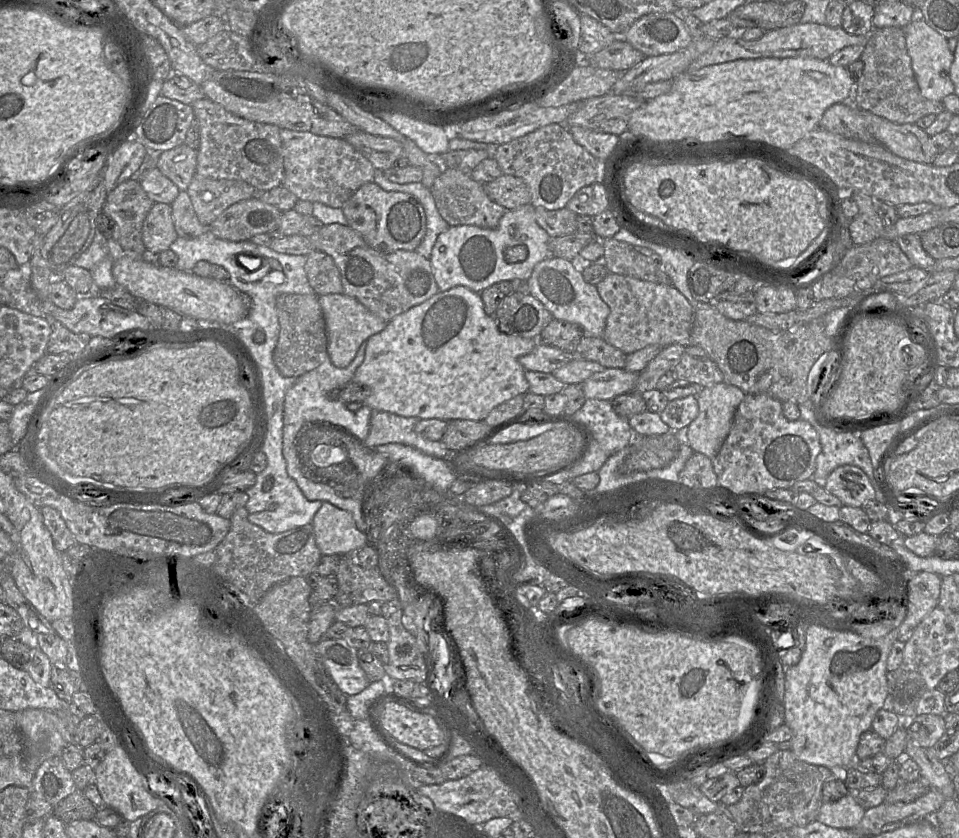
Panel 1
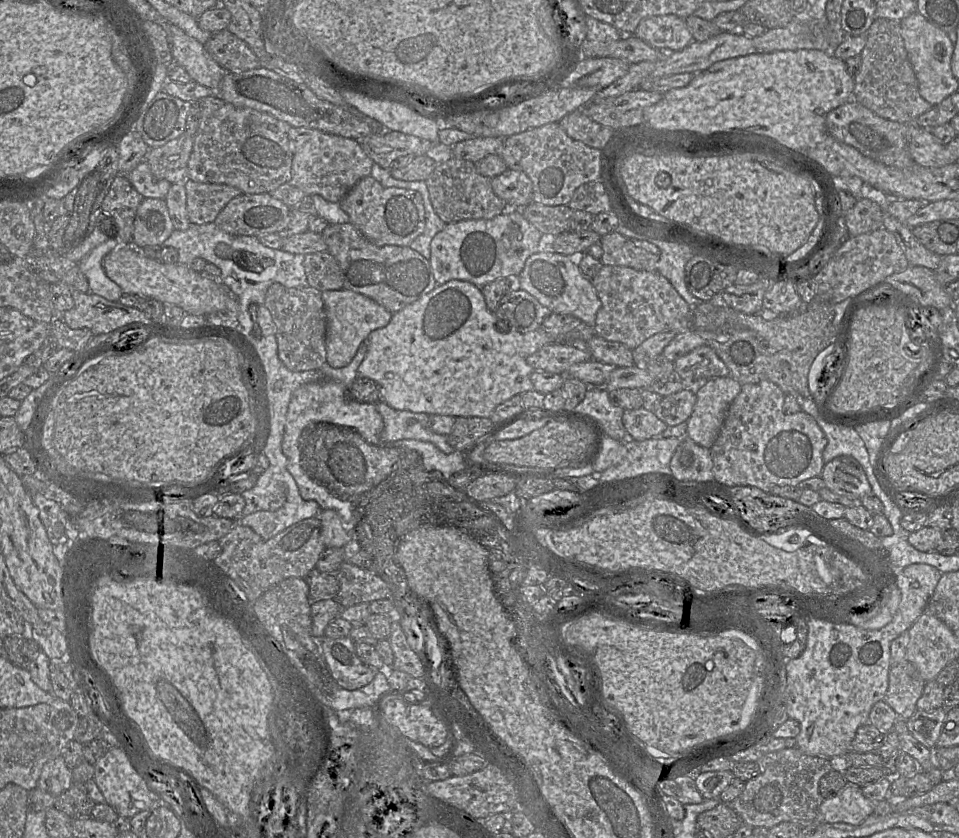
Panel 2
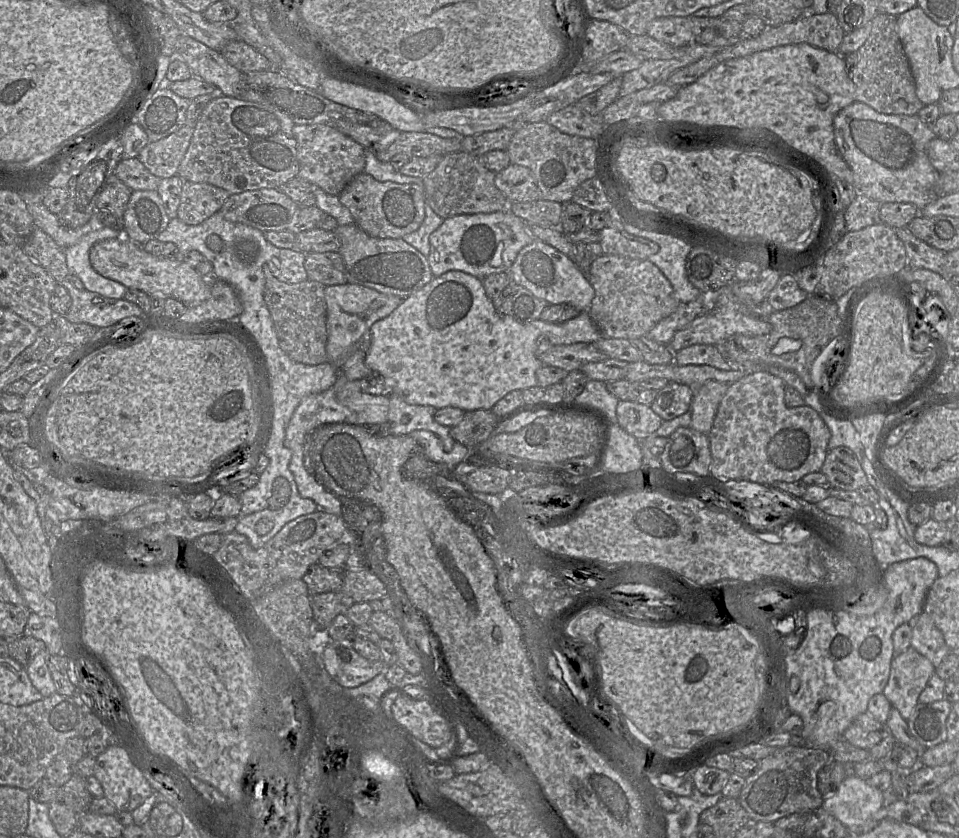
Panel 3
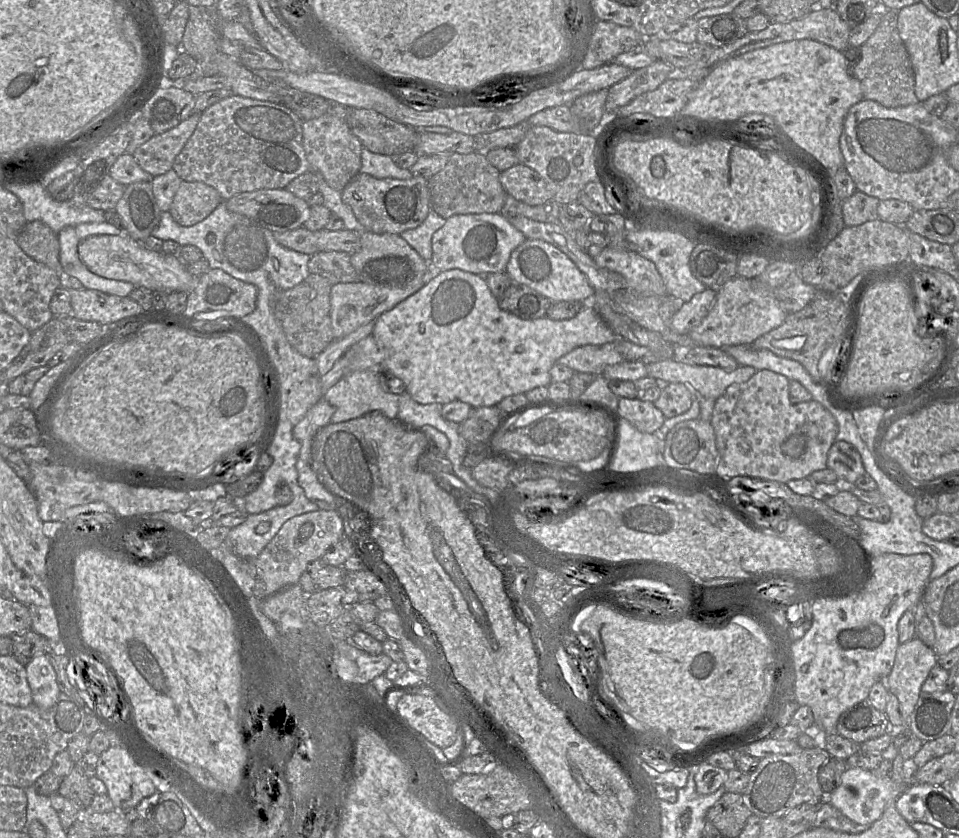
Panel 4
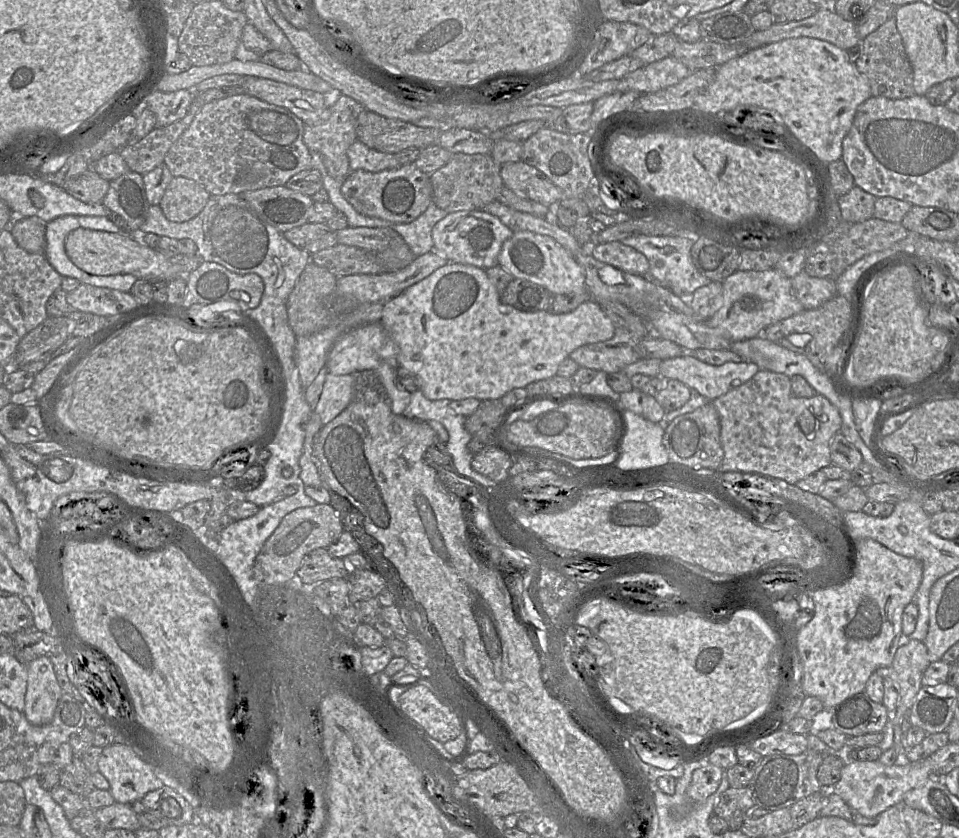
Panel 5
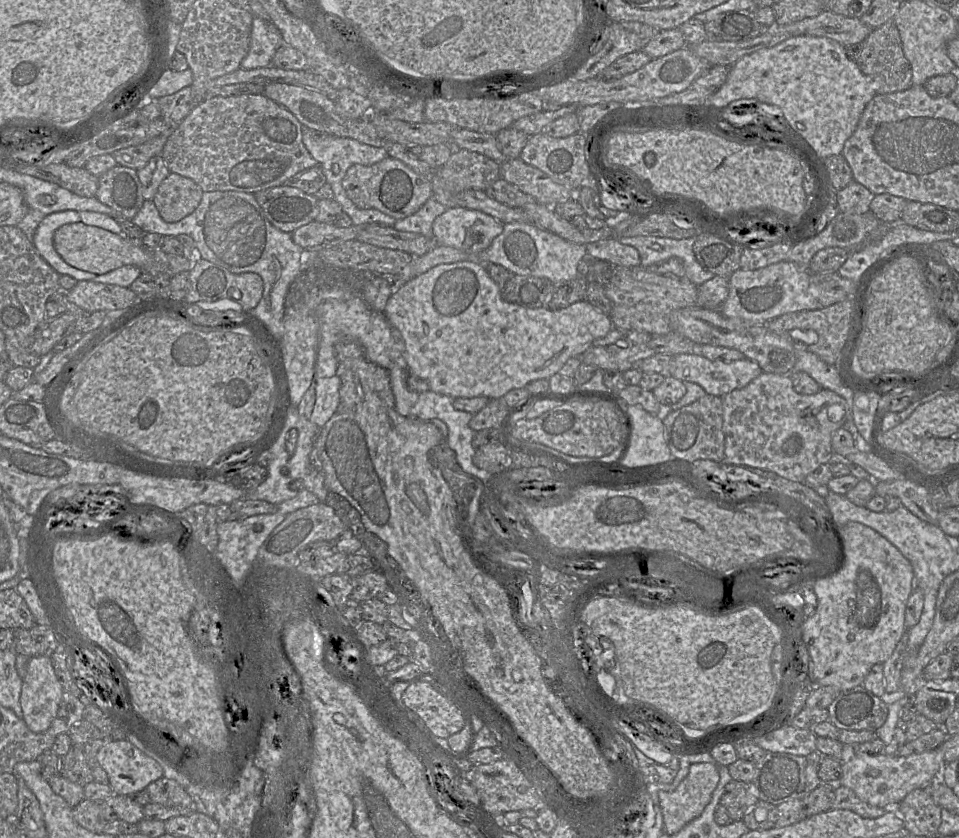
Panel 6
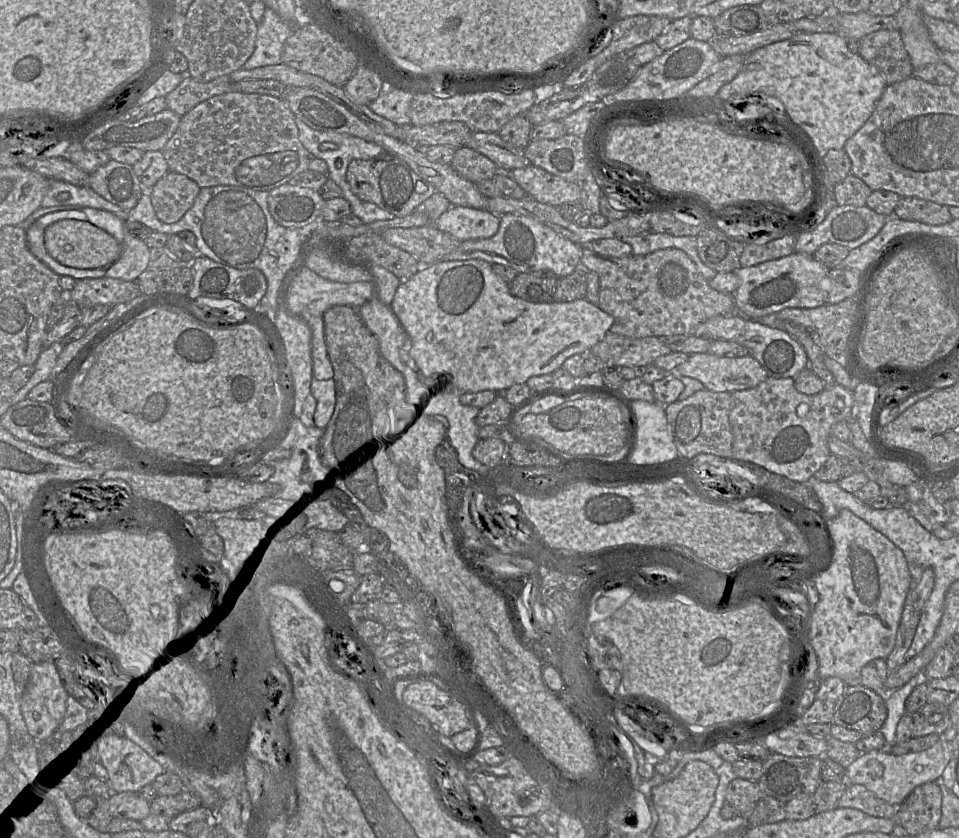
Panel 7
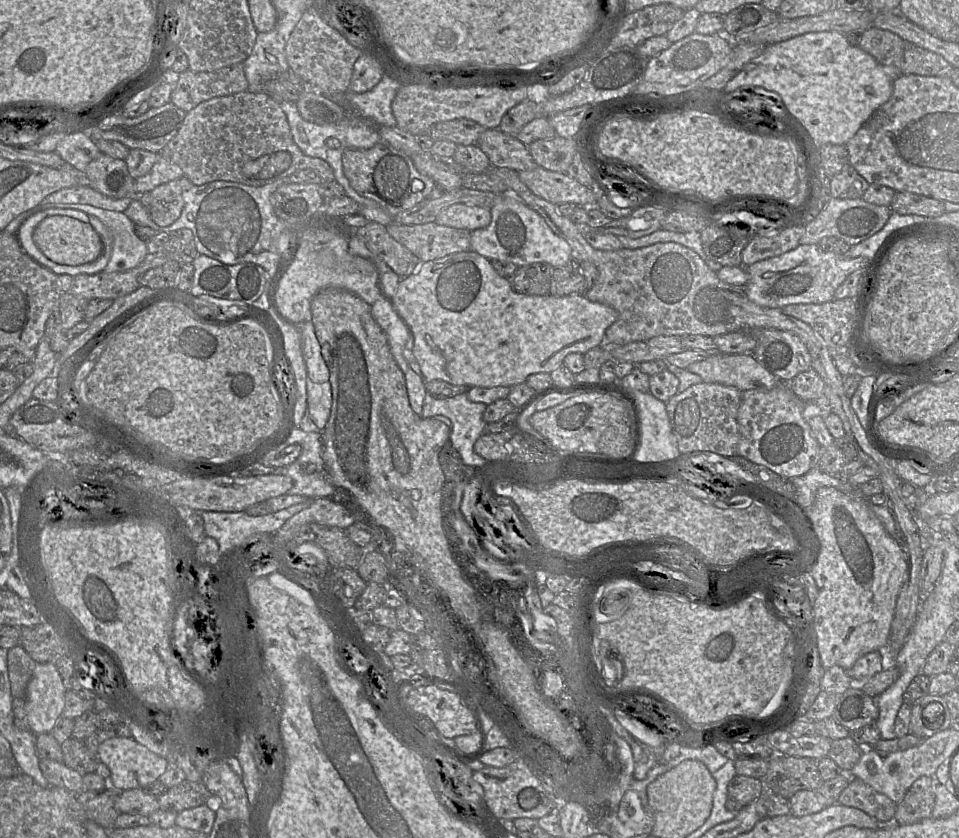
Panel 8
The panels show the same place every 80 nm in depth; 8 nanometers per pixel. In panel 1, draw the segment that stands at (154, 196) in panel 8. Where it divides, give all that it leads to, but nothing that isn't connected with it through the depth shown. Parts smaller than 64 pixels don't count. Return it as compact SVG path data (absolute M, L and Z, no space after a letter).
M196 173L187 193L199 221L205 227L209 227L232 204L259 197L258 190L247 182L204 178Z

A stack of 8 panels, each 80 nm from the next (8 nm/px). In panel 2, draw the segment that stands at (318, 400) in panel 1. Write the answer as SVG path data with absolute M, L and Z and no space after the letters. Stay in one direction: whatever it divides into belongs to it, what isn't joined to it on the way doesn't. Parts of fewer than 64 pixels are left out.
M367 338L360 344L351 362L343 368L332 368L327 362L323 363L319 371L324 381L306 383L298 387L291 396L284 426L282 452L286 458L298 455L298 437L302 428L311 420L323 420L335 425L348 427L356 431L367 443L382 446L380 433L383 420L373 403L360 403L348 398L348 388L356 378L357 369L363 361L367 351Z

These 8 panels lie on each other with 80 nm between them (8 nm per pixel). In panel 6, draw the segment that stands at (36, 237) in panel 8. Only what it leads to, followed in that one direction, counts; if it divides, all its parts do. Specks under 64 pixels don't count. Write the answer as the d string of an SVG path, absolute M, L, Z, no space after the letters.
M75 222L59 227L53 237L57 253L66 263L77 269L106 274L125 265L134 265L142 271L153 269L154 252L142 245L141 239L130 239L122 234L115 234L100 227Z

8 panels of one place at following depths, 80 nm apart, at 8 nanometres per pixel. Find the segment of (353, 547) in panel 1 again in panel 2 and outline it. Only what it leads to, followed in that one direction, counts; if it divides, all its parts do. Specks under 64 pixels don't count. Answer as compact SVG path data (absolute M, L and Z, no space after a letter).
M322 509L317 517L322 524L322 542L326 548L350 548L353 545L353 530L337 511Z

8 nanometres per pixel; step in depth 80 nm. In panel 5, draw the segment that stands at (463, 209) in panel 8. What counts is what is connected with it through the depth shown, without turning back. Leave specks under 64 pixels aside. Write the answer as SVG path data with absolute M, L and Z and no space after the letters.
M471 210L448 213L433 227L432 238L436 253L449 262L488 269L498 265L502 245L513 233L496 216L485 210Z

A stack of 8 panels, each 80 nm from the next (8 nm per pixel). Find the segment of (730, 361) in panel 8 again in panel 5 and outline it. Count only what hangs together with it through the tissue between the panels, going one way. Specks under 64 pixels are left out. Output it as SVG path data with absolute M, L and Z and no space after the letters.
M690 354L663 360L660 376L678 380L696 390L709 401L749 381L760 368L752 362L726 362L715 366Z

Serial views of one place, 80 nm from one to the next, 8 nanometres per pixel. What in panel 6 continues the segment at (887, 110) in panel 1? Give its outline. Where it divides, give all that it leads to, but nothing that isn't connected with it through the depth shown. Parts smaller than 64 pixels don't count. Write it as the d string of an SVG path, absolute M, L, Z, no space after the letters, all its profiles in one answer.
M893 19L873 29L862 44L863 50L857 64L865 75L878 82L878 94L899 92L912 86L911 65L904 55L901 37Z

